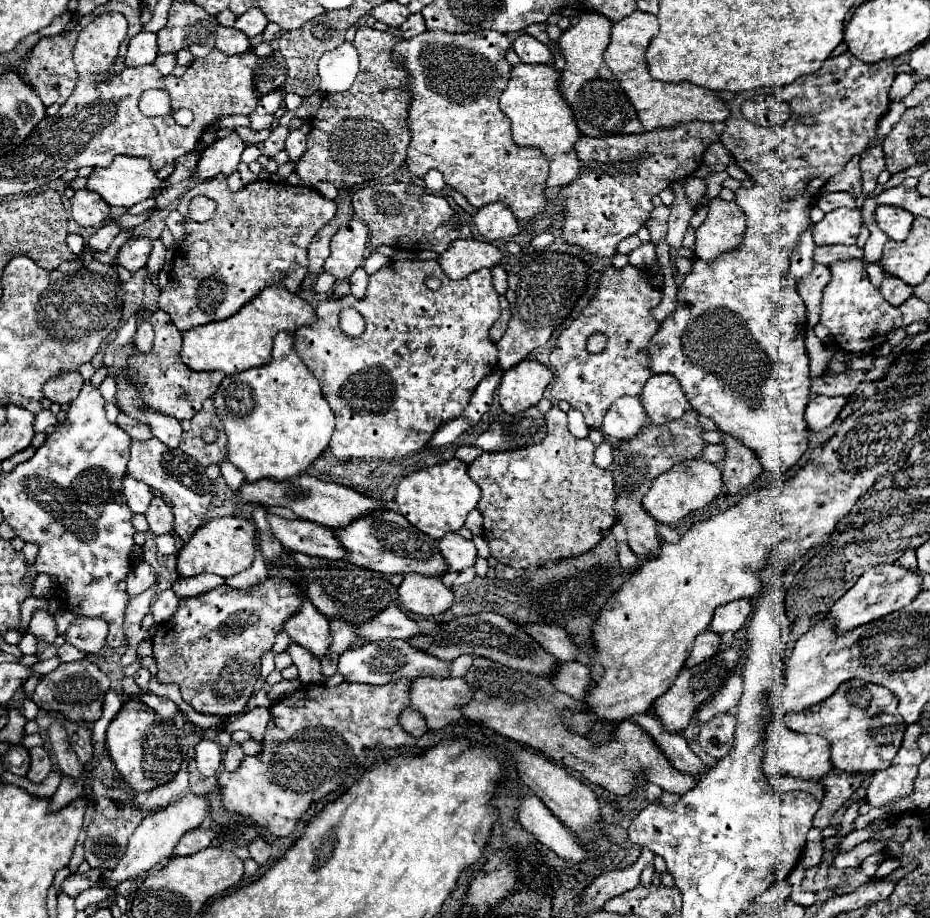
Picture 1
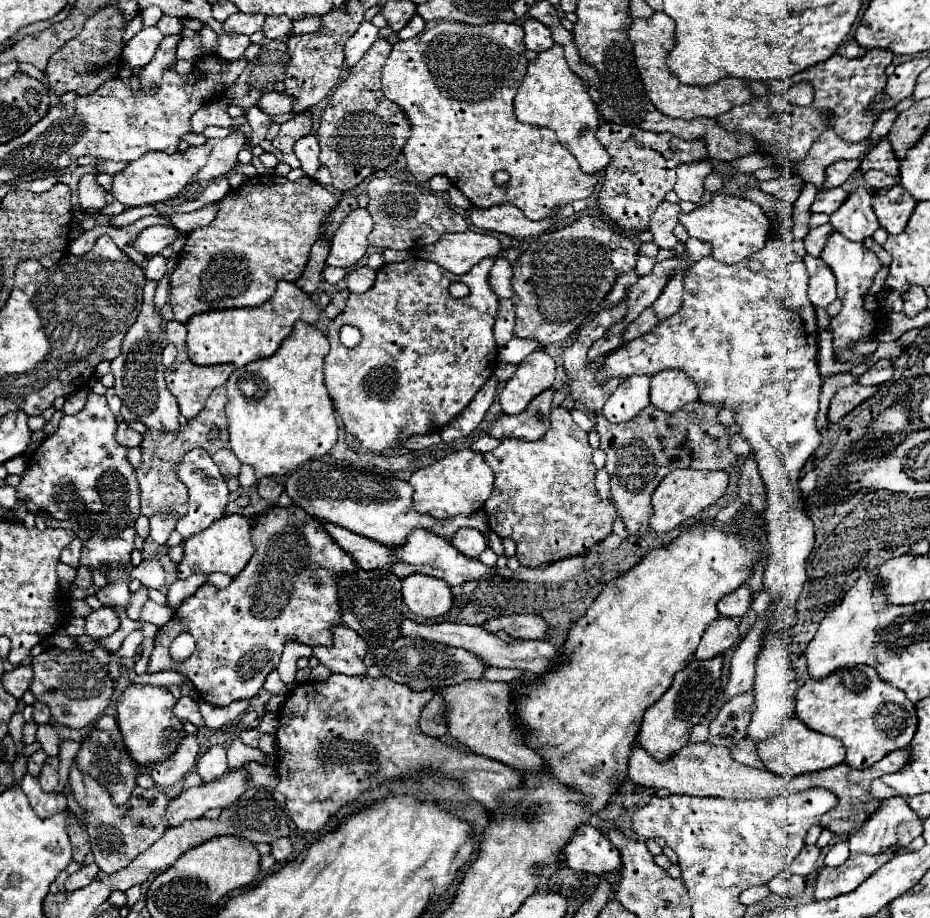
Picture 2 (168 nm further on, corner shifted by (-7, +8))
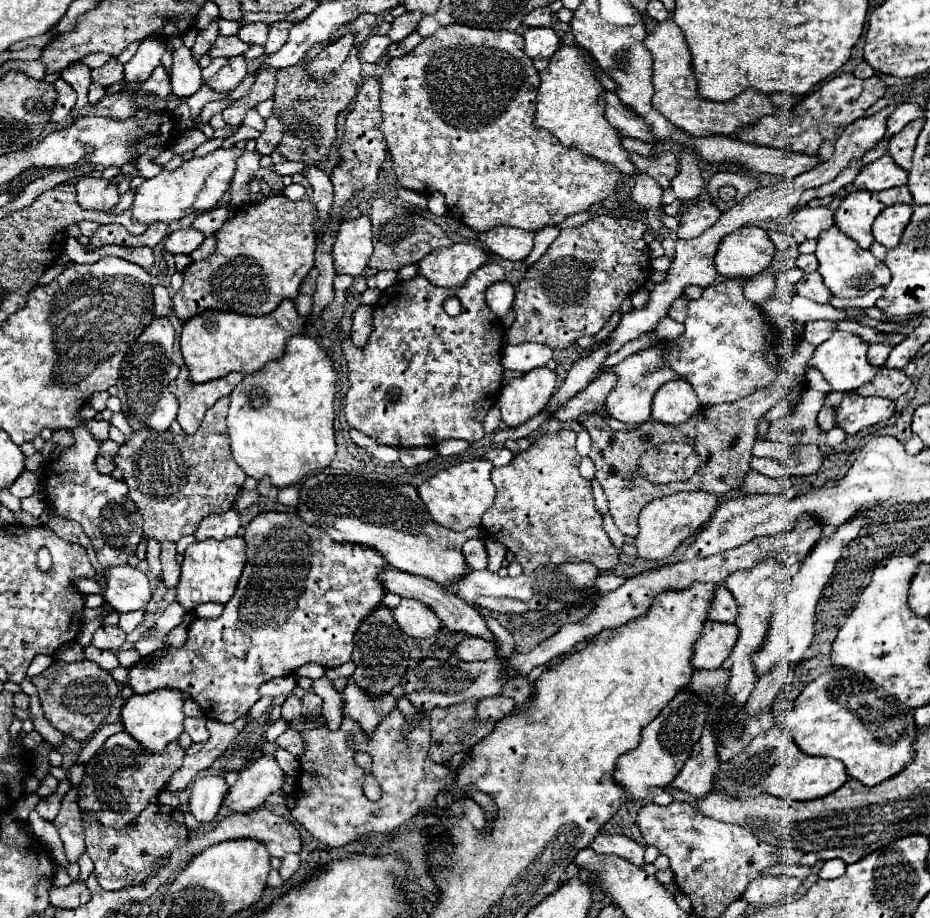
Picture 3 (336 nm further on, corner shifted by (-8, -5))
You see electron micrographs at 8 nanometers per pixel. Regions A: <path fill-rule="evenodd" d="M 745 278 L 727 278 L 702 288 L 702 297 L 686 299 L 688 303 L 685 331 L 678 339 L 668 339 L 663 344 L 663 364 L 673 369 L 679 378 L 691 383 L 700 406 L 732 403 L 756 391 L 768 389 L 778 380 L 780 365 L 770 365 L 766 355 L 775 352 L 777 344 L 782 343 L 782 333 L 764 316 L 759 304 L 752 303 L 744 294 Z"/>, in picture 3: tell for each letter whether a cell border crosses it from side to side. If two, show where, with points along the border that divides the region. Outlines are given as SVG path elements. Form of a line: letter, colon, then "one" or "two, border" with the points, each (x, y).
A: one

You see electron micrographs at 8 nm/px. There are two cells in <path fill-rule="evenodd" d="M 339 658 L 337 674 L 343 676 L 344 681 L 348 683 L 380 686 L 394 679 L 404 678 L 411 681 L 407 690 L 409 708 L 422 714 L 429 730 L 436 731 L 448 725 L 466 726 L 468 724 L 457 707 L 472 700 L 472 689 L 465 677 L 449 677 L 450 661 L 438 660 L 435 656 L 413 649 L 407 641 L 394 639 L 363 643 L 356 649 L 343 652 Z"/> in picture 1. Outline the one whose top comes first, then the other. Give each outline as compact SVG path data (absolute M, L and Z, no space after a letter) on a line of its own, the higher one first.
M394 639L363 643L362 646L356 647L356 649L343 652L339 658L337 674L343 676L345 682L377 686L402 678L407 681L412 681L413 678L419 678L420 676L448 678L451 667L450 661L438 660L435 656L413 649L407 641Z
M420 676L413 678L407 690L407 698L409 699L409 708L416 710L422 714L429 730L441 730L448 725L466 726L468 721L464 715L457 710L459 705L467 704L472 700L472 689L462 678L433 678L431 676Z

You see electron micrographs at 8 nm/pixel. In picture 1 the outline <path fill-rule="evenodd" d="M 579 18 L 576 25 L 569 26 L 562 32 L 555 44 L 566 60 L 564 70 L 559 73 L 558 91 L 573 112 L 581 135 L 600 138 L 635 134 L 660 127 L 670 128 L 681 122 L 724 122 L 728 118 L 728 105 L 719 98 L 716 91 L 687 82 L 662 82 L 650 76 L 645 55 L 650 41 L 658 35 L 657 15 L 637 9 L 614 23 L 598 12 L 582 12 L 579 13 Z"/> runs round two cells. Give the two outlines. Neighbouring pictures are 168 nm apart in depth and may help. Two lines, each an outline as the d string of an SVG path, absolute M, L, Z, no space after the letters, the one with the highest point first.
M636 10L622 20L612 23L611 38L604 52L605 66L610 68L622 91L631 102L645 131L670 128L681 122L724 122L730 111L726 102L716 91L701 88L687 82L668 83L654 80L649 74L645 58L646 49L654 36L658 35L657 15Z
M582 12L579 13L579 18L579 22L563 31L555 43L566 60L564 70L559 73L558 91L573 112L578 130L581 135L591 138L645 132L640 120L638 120L636 111L634 111L631 102L628 101L628 97L622 91L618 80L604 63L604 52L608 48L613 22L598 12Z

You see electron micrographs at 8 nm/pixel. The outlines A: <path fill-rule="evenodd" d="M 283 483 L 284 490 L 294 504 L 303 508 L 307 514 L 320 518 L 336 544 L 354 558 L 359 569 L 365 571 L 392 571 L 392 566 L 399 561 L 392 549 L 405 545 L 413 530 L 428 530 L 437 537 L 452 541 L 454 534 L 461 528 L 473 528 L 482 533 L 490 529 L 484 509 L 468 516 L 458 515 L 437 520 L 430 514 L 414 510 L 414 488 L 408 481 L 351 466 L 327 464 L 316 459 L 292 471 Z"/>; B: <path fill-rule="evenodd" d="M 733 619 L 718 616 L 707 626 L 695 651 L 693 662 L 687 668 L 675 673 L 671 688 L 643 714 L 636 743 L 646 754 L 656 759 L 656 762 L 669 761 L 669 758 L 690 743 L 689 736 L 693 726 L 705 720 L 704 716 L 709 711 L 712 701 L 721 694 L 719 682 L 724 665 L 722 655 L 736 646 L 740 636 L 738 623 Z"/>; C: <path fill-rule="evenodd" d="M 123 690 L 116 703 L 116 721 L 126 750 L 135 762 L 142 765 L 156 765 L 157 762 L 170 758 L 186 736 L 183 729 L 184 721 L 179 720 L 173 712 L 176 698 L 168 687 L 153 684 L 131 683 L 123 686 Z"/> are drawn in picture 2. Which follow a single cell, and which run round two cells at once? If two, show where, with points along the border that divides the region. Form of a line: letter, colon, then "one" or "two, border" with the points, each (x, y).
A: two, border (320, 519), (325, 519), (333, 524), (369, 537), (391, 549)
B: two, border (721, 655), (708, 659), (694, 659)
C: one

